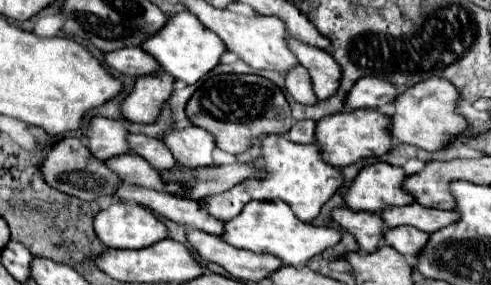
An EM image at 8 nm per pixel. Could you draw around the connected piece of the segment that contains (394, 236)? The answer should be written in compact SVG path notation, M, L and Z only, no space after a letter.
M402 225L384 231L384 243L406 257L416 257L416 253L424 247L424 241L428 241L428 233L418 231L416 227Z

